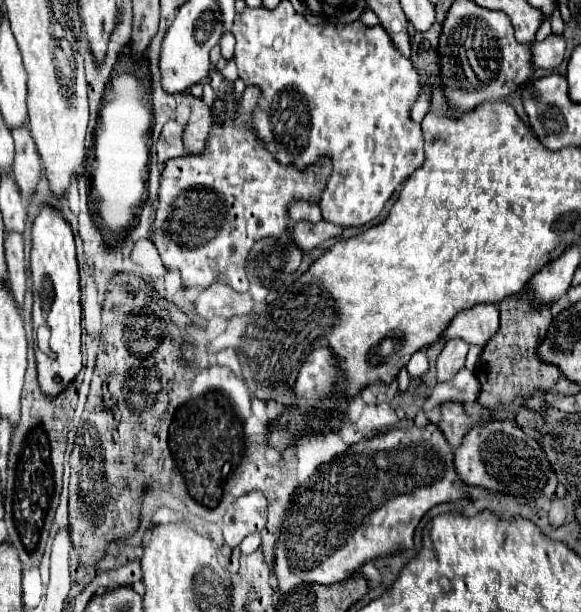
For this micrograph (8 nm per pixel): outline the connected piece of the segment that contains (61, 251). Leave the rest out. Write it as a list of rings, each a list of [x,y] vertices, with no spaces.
[[[42,207],[32,225],[32,293],[34,293],[34,333],[36,369],[40,391],[52,399],[66,389],[82,369],[80,355],[80,275],[74,237],[62,213]]]

